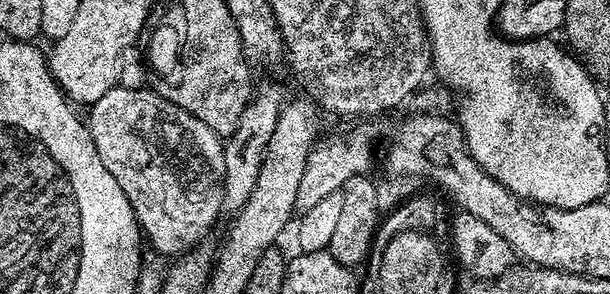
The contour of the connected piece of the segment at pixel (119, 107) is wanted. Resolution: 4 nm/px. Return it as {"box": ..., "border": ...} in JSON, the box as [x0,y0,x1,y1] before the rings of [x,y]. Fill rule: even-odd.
{"box":[86,84,226,256],"border":[[[117,84],[102,96],[102,100],[91,103],[89,110],[92,111],[86,117],[86,125],[92,131],[94,148],[98,148],[102,164],[106,164],[106,172],[110,172],[110,176],[118,180],[122,192],[126,192],[143,237],[147,241],[149,238],[160,254],[179,256],[195,247],[224,210],[226,160],[221,135],[202,124],[198,116],[166,100],[152,88],[128,90]]]}

